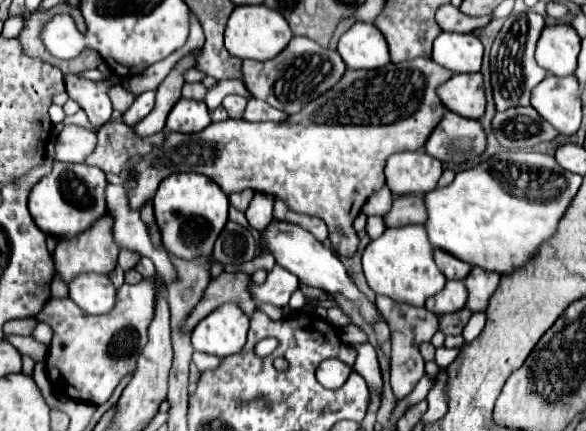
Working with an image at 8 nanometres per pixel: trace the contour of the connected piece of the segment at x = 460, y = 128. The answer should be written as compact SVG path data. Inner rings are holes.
M447 110L441 122L433 128L425 152L443 162L453 160L453 138L465 140L471 146L471 157L479 157L486 149L486 134L478 120L463 118Z

